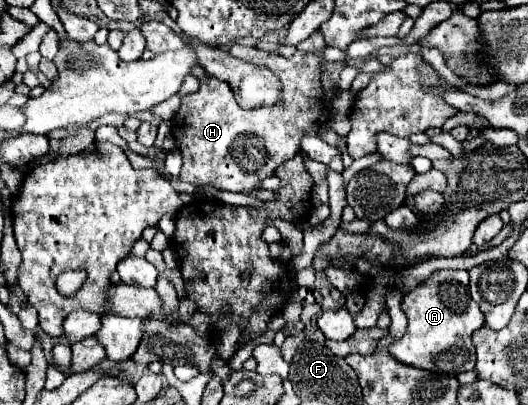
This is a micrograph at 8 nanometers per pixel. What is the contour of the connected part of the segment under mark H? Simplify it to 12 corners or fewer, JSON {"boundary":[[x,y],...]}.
{"boundary":[[233,44],[273,106],[207,76],[171,132],[181,180],[251,192],[329,122],[345,62]]}

